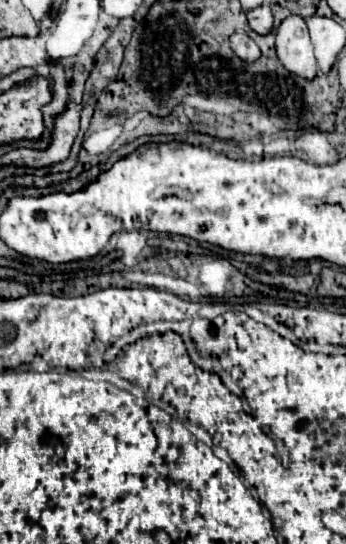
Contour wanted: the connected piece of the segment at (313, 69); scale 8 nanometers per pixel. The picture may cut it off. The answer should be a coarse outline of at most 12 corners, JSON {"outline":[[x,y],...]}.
{"outline":[[304,18],[276,30],[276,52],[292,74],[318,74]]}

